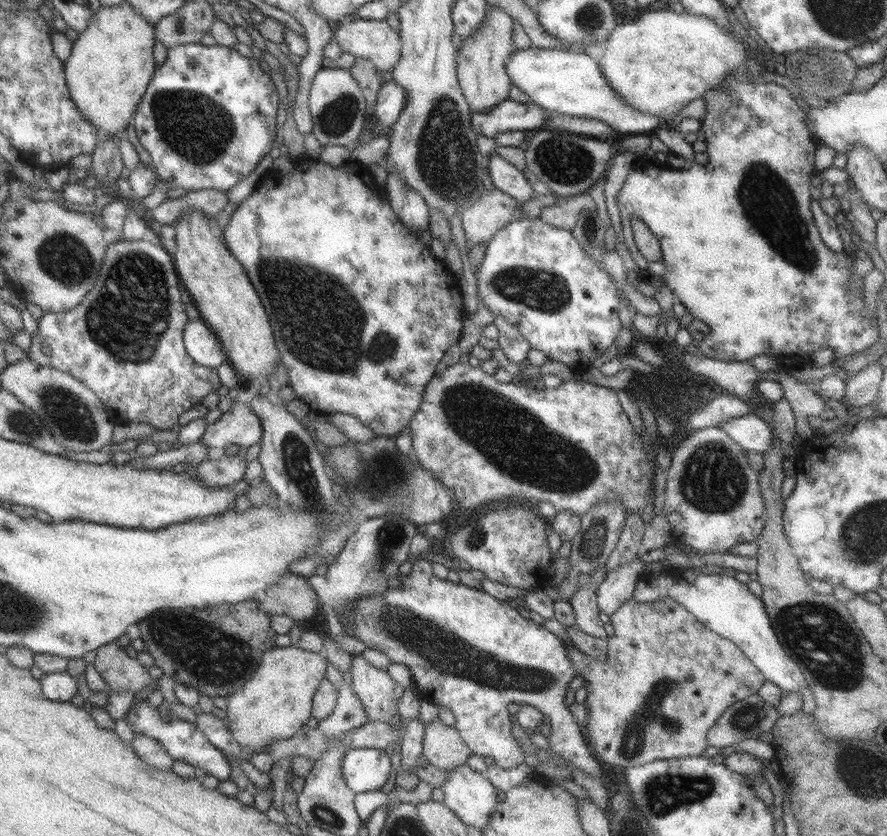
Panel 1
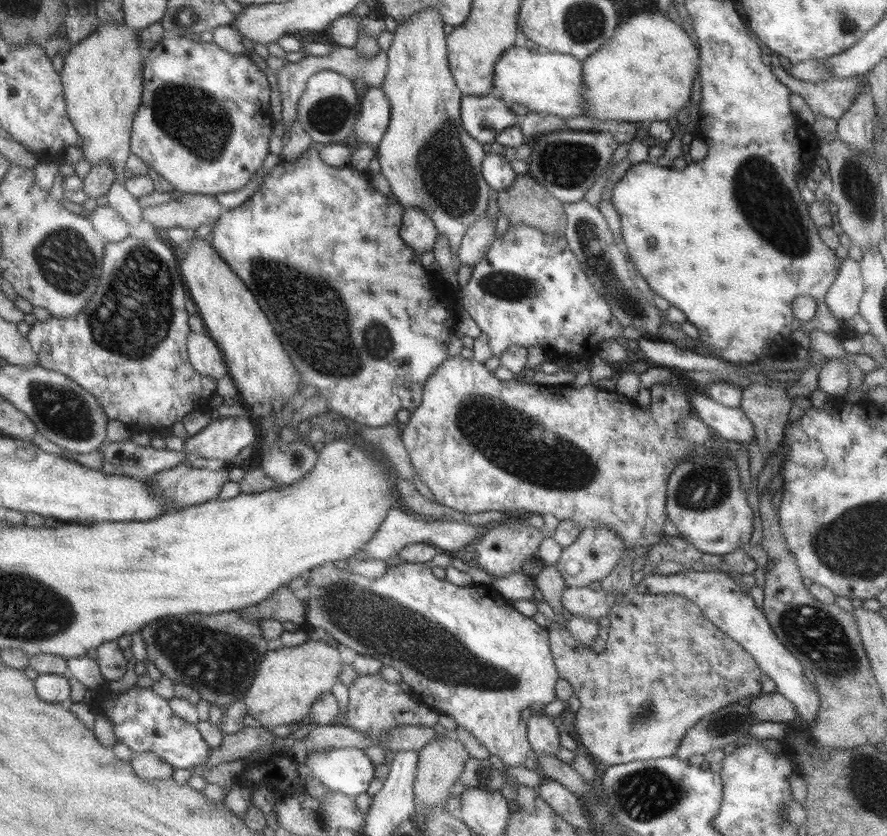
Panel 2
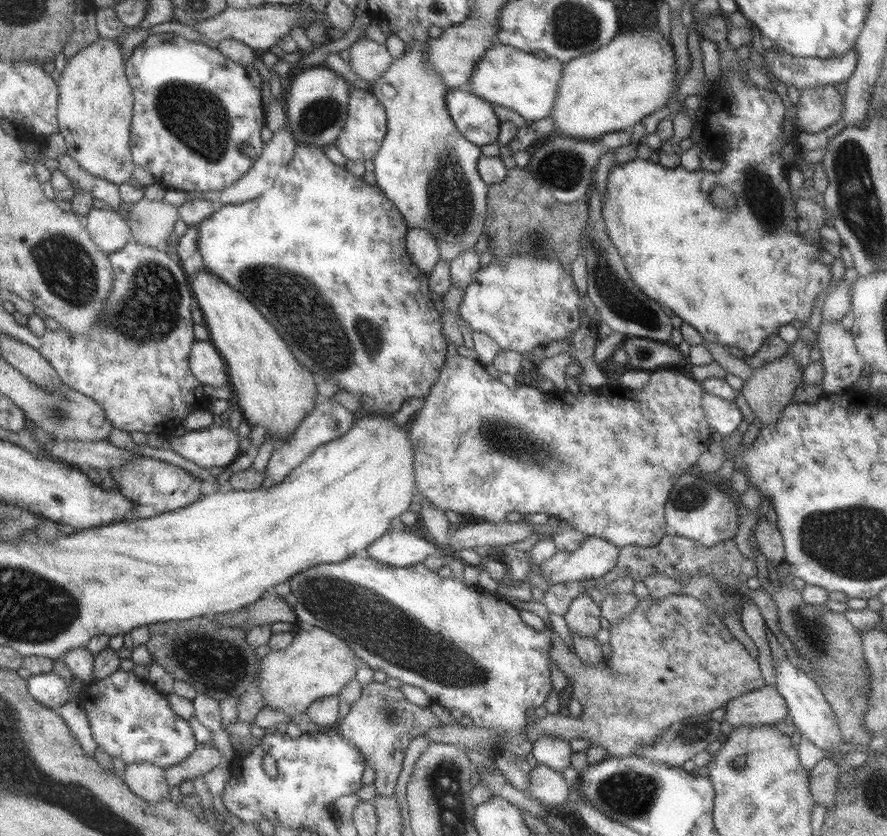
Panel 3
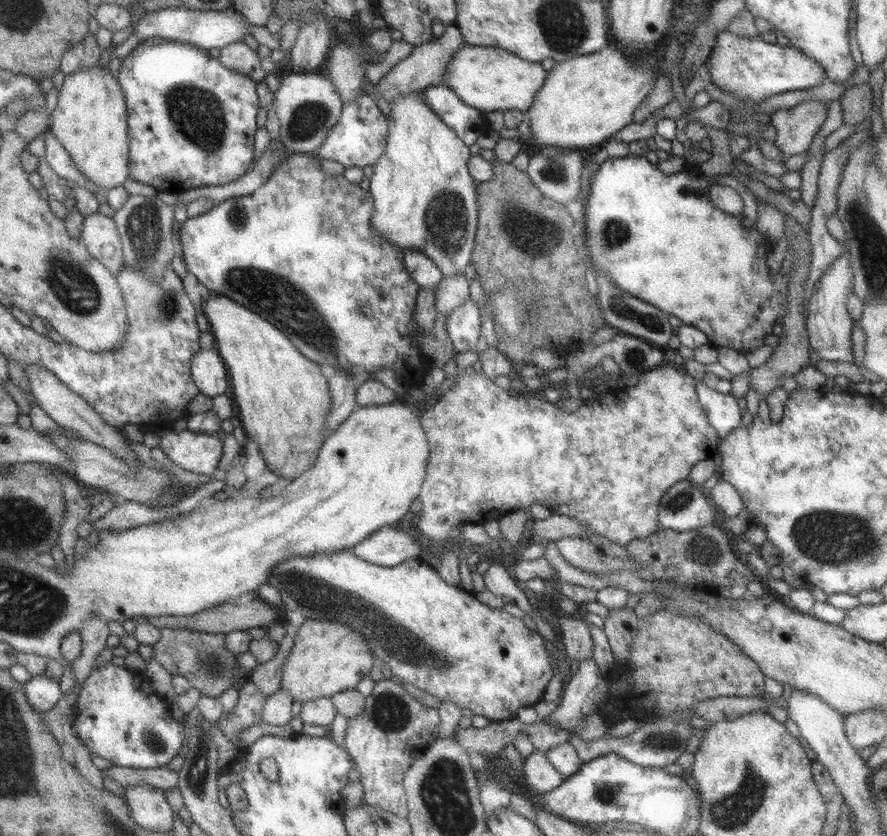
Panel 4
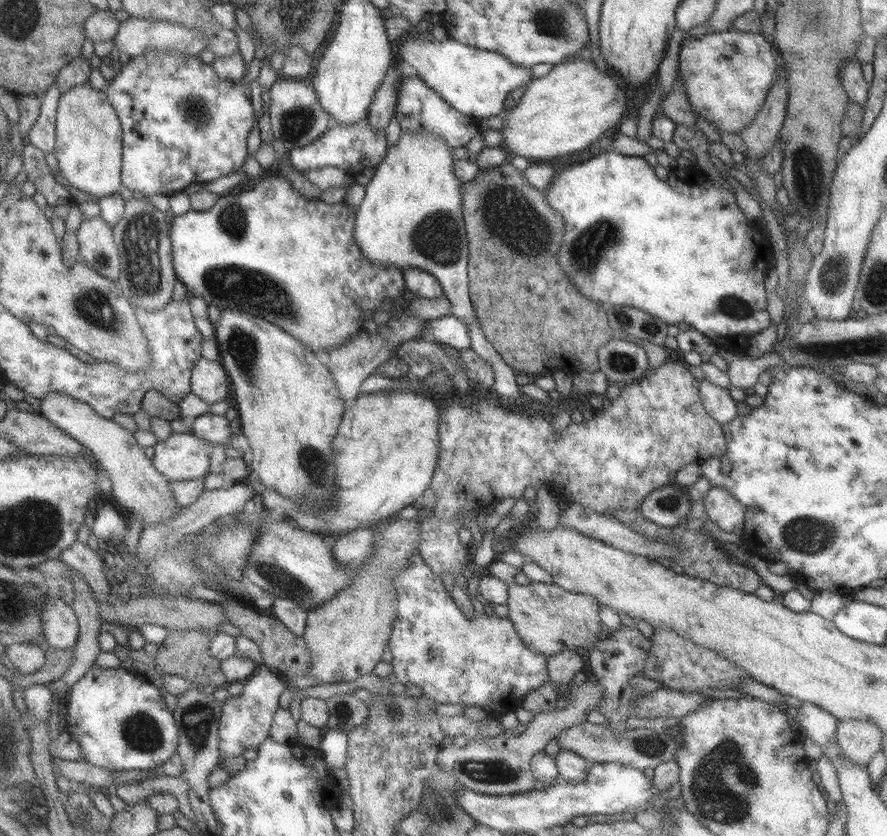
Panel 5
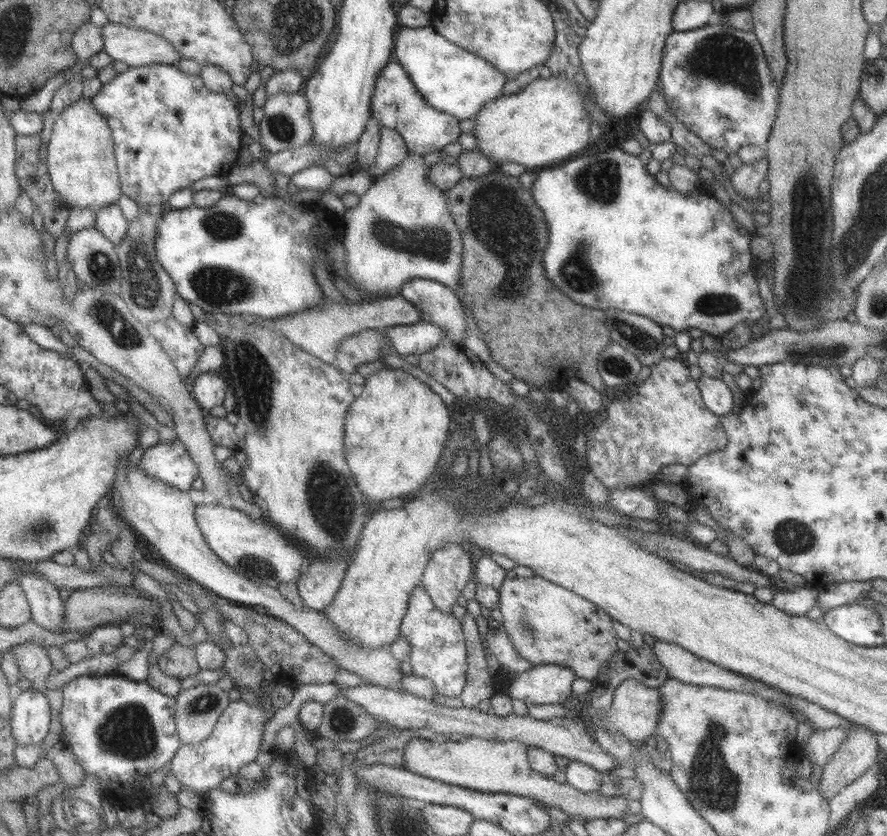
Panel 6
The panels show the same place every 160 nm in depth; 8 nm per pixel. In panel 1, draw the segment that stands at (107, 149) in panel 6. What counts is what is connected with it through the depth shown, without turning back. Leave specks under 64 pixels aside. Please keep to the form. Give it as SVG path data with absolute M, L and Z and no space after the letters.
M124 1L121 5L100 7L90 18L87 28L79 32L77 39L72 42L70 55L64 63L64 81L74 107L103 138L112 139L119 130L127 128L129 118L136 111L156 67L151 56L155 40L153 24L133 13L133 7Z

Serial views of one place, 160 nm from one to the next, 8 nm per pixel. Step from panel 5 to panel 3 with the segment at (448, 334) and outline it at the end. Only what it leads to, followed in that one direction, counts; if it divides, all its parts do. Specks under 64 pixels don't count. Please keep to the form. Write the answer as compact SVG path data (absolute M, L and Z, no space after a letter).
M512 254L507 260L502 260L502 262L491 262L487 266L479 269L474 276L474 279L464 288L464 293L462 299L458 305L459 316L464 320L472 331L483 332L487 334L489 338L493 339L493 342L497 344L500 350L513 350L514 352L519 352L522 356L529 354L535 346L545 346L549 342L555 342L555 340L569 338L573 331L579 326L580 320L579 315L581 313L587 313L590 321L595 324L597 317L596 308L594 304L585 296L583 299L579 297L575 285L571 276L567 275L557 262L556 256L548 256L548 258L534 258L531 254Z

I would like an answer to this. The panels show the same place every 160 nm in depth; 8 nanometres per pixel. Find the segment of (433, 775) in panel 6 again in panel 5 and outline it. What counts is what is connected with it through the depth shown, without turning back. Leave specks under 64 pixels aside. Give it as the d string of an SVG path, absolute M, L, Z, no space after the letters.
M588 674L581 684L567 694L571 703L563 709L553 709L547 713L535 713L533 718L518 731L504 731L493 737L477 736L468 739L463 747L440 747L435 762L440 772L454 776L460 786L481 794L504 795L530 791L534 788L535 778L530 769L530 758L536 752L543 751L557 731L585 721L588 710L596 710L602 697L602 688L596 683L594 676Z

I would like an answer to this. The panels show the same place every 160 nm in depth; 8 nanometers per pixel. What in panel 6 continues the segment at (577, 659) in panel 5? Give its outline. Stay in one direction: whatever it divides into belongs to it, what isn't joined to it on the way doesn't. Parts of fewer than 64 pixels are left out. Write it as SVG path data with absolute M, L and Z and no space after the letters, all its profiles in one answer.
M543 664L520 672L509 684L507 696L527 705L566 702L575 674L564 666Z

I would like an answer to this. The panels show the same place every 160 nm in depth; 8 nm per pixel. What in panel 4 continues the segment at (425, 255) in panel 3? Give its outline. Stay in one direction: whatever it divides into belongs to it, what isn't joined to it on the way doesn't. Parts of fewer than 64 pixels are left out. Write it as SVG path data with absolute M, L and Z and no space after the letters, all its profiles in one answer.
M405 250L402 259L405 270L420 288L434 288L444 278L438 266L422 252Z

